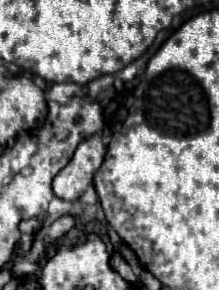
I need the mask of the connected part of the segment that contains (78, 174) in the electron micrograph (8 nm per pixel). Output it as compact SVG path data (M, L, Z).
M98 134L82 140L70 162L54 176L54 194L62 200L76 200L92 182L92 176L100 168L104 154L106 146Z

